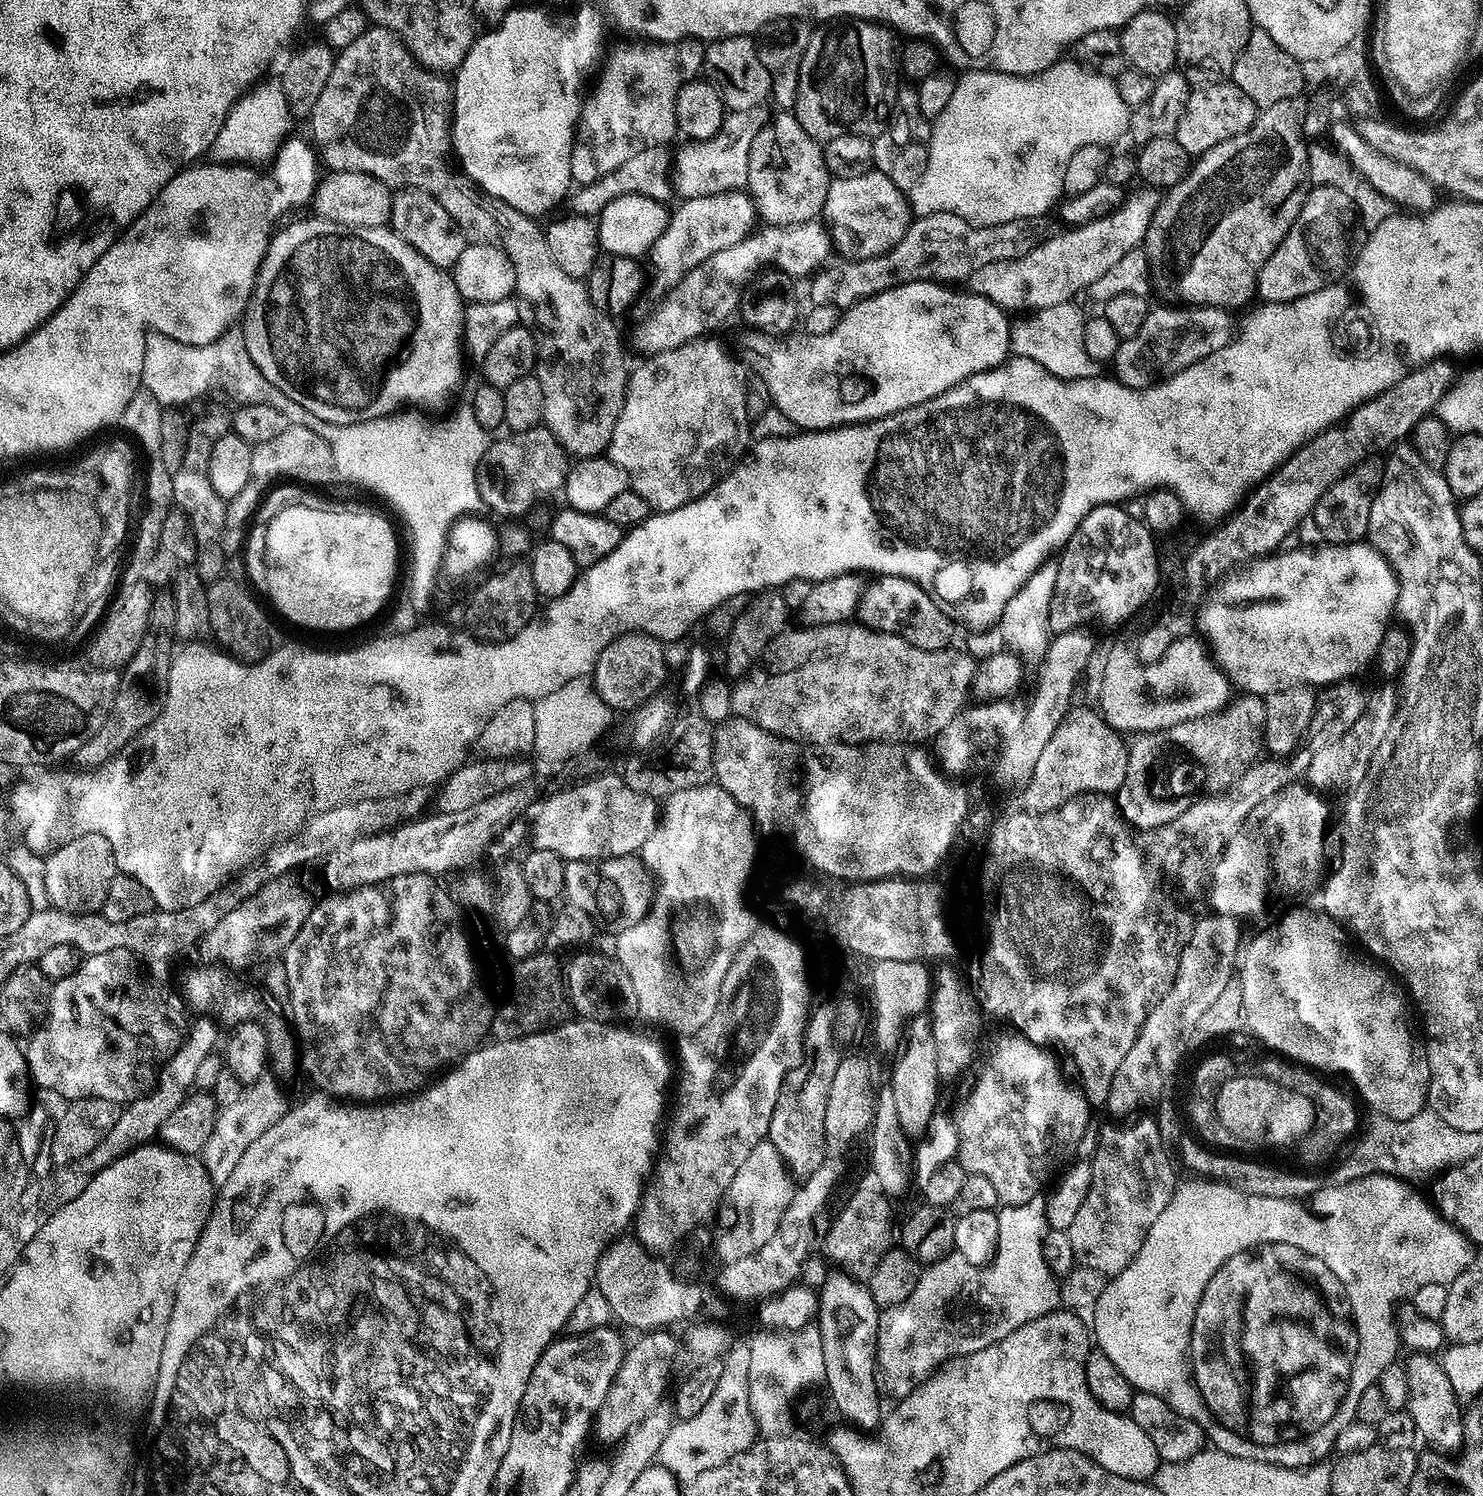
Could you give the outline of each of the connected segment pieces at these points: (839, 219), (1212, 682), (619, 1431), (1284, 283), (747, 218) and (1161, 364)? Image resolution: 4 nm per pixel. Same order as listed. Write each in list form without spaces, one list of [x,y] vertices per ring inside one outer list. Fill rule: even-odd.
[[[869,170],[857,176],[835,177],[828,185],[822,216],[826,221],[831,243],[841,252],[839,255],[857,260],[886,254],[906,234],[909,224],[914,219],[905,189],[899,188],[886,174],[875,170]]]
[[[1195,635],[1173,639],[1169,648],[1160,659],[1152,665],[1141,662],[1122,649],[1116,648],[1108,656],[1104,664],[1104,673],[1100,676],[1100,705],[1098,711],[1105,723],[1119,734],[1143,734],[1145,732],[1160,732],[1170,726],[1178,726],[1178,722],[1186,722],[1203,716],[1213,716],[1225,704],[1229,703],[1228,688],[1230,681],[1210,655],[1210,649],[1203,639]]]
[[[648,1330],[636,1340],[636,1345],[629,1347],[622,1358],[616,1380],[610,1386],[602,1406],[594,1417],[594,1436],[604,1444],[621,1441],[641,1418],[647,1416],[661,1403],[664,1391],[668,1388],[668,1379],[672,1376],[672,1367],[676,1364],[678,1340],[668,1330]]]
[[[1319,187],[1307,193],[1304,204],[1300,207],[1298,218],[1290,226],[1286,238],[1270,254],[1266,266],[1260,271],[1256,280],[1256,292],[1261,301],[1269,304],[1288,304],[1291,300],[1302,298],[1306,294],[1314,294],[1314,290],[1322,290],[1328,284],[1335,284],[1347,273],[1350,261],[1354,256],[1352,236],[1348,231],[1352,228],[1352,220],[1357,219],[1357,211],[1349,197],[1332,187]]]
[[[747,191],[723,192],[722,194],[714,194],[713,196],[703,196],[702,198],[690,198],[681,203],[681,208],[671,213],[668,218],[668,225],[662,234],[662,238],[658,238],[658,242],[654,242],[650,259],[652,266],[656,270],[656,276],[662,283],[667,286],[675,286],[680,283],[690,270],[694,270],[700,264],[706,263],[716,252],[721,252],[727,248],[732,248],[738,242],[742,242],[747,236],[754,232],[758,224],[758,215],[756,206],[752,203],[751,196]]]
[[[1207,306],[1153,307],[1148,313],[1142,330],[1130,338],[1121,340],[1110,362],[1115,379],[1127,388],[1151,388],[1169,376],[1194,366],[1202,358],[1225,348],[1234,339],[1232,320],[1222,308]]]

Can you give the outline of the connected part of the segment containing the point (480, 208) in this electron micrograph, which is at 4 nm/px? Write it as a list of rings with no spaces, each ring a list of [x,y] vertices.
[[[379,26],[369,29],[369,32],[367,29],[361,31],[359,36],[351,37],[339,49],[330,78],[326,78],[326,86],[312,107],[310,140],[318,149],[319,159],[325,165],[328,163],[327,167],[333,171],[365,172],[389,186],[423,188],[442,202],[446,214],[456,220],[456,225],[464,231],[469,241],[495,244],[507,254],[516,271],[515,295],[521,313],[526,314],[527,327],[531,328],[532,337],[536,339],[534,375],[542,382],[543,427],[552,431],[569,457],[589,460],[591,456],[605,455],[618,422],[618,414],[622,414],[630,375],[630,368],[624,365],[623,354],[616,349],[612,324],[608,321],[611,319],[602,309],[594,306],[584,280],[570,278],[566,270],[561,270],[552,261],[544,241],[544,228],[536,225],[539,223],[533,217],[480,191],[469,176],[454,167],[450,159],[453,150],[449,81],[447,84],[444,81],[447,79],[418,63],[395,32]]]

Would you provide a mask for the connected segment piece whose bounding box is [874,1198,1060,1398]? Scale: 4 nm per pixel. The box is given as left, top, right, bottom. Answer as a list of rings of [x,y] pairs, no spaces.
[[[1040,1198],[1026,1203],[1003,1205],[997,1211],[998,1236],[992,1263],[977,1266],[966,1262],[955,1250],[941,1260],[927,1265],[917,1275],[916,1285],[902,1302],[883,1309],[874,1333],[874,1356],[884,1378],[884,1388],[892,1398],[913,1392],[918,1384],[932,1375],[951,1356],[963,1356],[996,1344],[1006,1334],[1014,1334],[1018,1326],[1027,1321],[1055,1311],[1060,1304],[1060,1288],[1057,1277],[1052,1275],[1041,1256],[1041,1242],[1048,1227],[1045,1220],[1045,1204]]]

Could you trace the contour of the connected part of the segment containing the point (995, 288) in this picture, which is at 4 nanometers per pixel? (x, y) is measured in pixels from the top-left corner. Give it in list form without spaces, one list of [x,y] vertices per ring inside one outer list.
[[[1140,186],[1136,193],[1129,195],[1112,212],[1105,216],[1098,216],[1095,220],[1089,220],[1087,224],[1064,230],[1061,236],[1054,236],[1050,240],[1043,239],[1036,247],[1030,250],[1030,254],[1022,254],[1022,258],[1014,258],[1006,262],[990,262],[990,266],[978,266],[974,274],[968,277],[967,287],[975,296],[985,296],[990,302],[1000,305],[1005,310],[1011,308],[1024,308],[1020,310],[1035,310],[1037,308],[1049,308],[1059,304],[1067,304],[1077,299],[1076,295],[1087,293],[1089,286],[1098,282],[1110,266],[1116,265],[1121,258],[1126,258],[1130,250],[1143,245],[1146,234],[1150,230],[1150,222],[1157,219],[1160,212],[1161,193],[1157,189]]]

